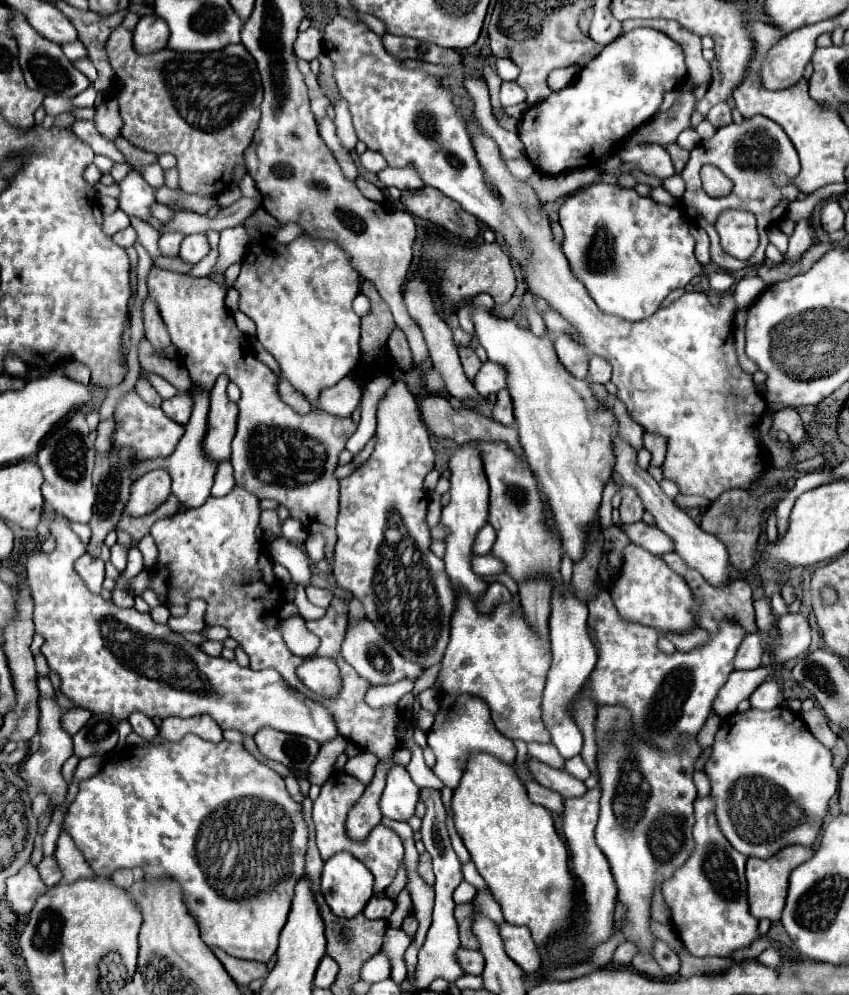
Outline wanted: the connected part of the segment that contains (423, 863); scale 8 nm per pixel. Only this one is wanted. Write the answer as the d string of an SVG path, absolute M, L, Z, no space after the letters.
M428 853L420 855L420 863L418 863L418 873L422 875L422 879L430 885L434 885L434 873L432 873L432 861Z

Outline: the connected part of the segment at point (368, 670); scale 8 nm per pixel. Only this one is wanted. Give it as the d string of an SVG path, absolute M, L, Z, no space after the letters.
M362 619L352 629L348 629L346 639L342 643L342 655L364 679L370 681L370 685L392 685L400 679L416 681L422 675L422 667L400 657L400 653L376 631L376 627L368 619Z

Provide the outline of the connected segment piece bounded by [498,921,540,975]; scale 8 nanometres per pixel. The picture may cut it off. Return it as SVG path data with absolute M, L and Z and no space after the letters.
M504 921L498 925L498 931L500 931L500 937L504 941L504 951L508 953L508 957L518 967L522 967L522 971L526 975L536 973L540 967L540 953L532 941L530 929L516 927L516 925L510 925Z

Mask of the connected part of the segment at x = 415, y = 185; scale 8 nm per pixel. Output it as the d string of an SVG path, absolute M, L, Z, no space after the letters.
M386 167L382 173L378 173L378 179L382 181L384 187L398 187L398 189L422 189L424 183L418 177L418 173L414 173L414 169L402 167L402 169L392 169Z

